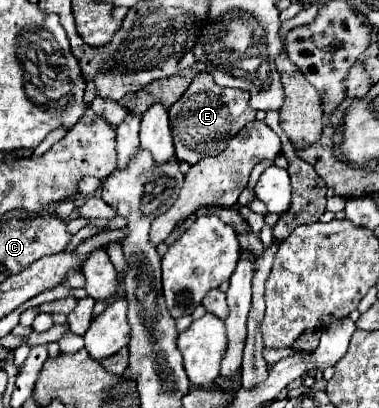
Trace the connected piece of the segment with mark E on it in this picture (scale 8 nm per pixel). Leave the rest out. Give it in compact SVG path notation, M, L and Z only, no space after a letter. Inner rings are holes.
M206 72L196 74L182 98L168 110L178 160L196 164L204 156L216 156L222 152L234 134L256 120L256 110L248 104L248 100L248 92L216 86L216 82Z

